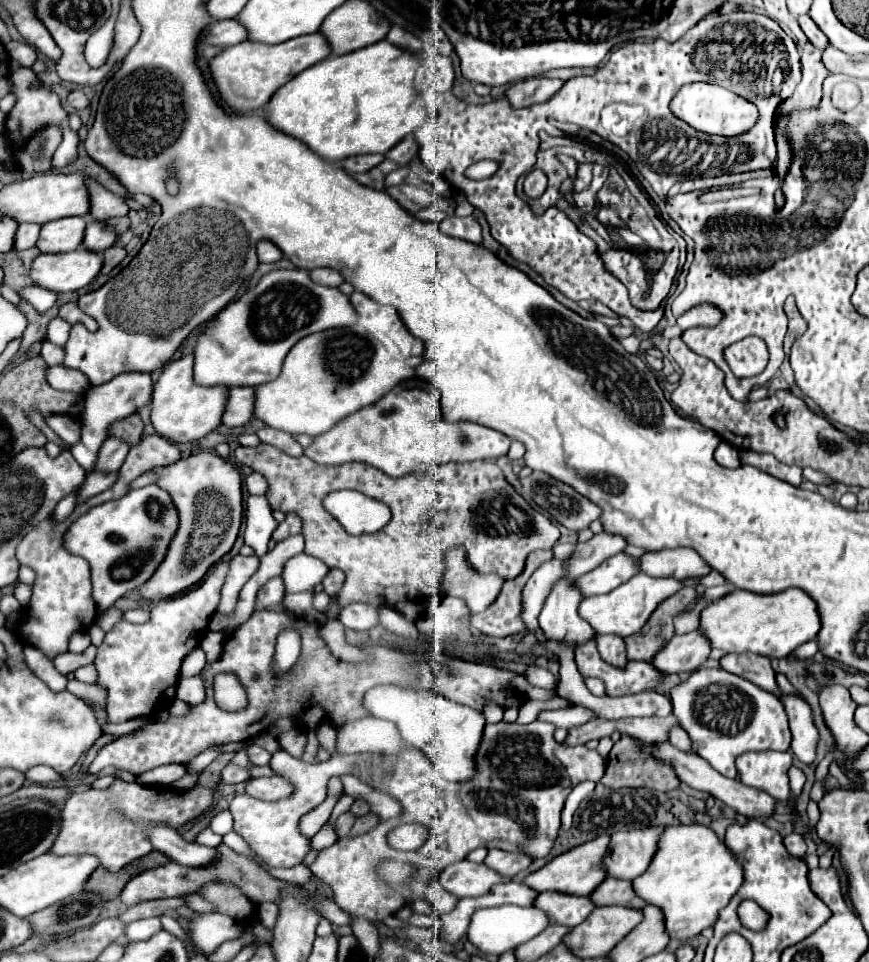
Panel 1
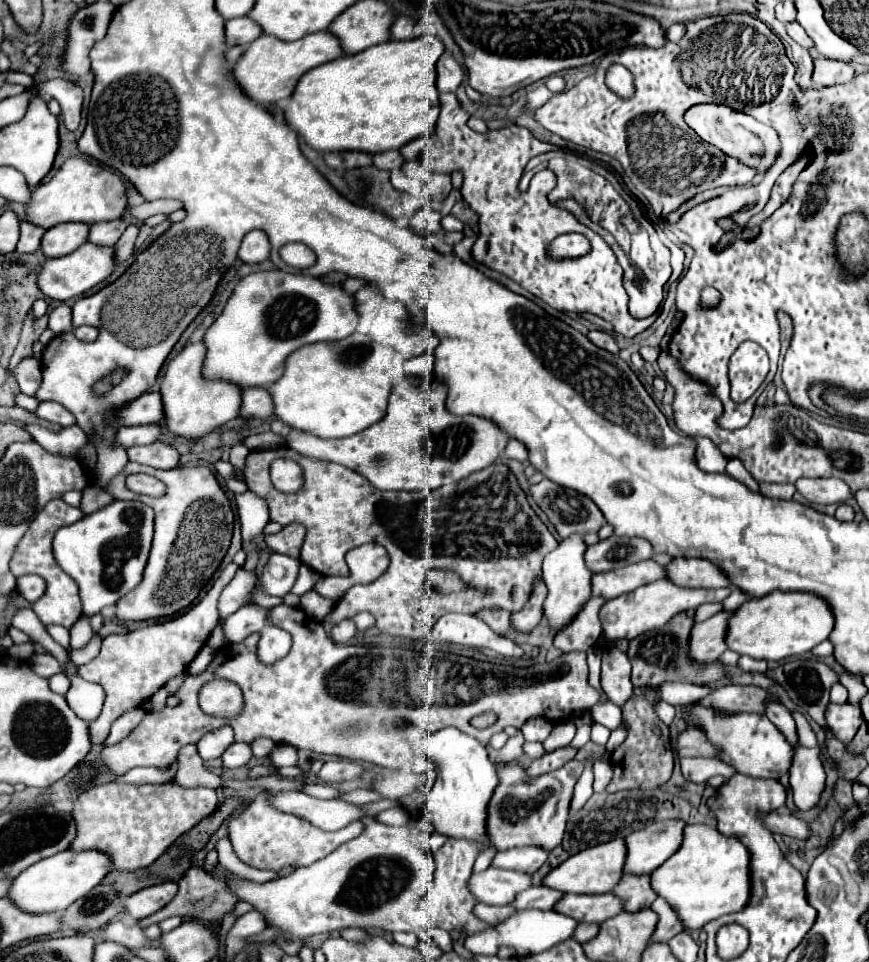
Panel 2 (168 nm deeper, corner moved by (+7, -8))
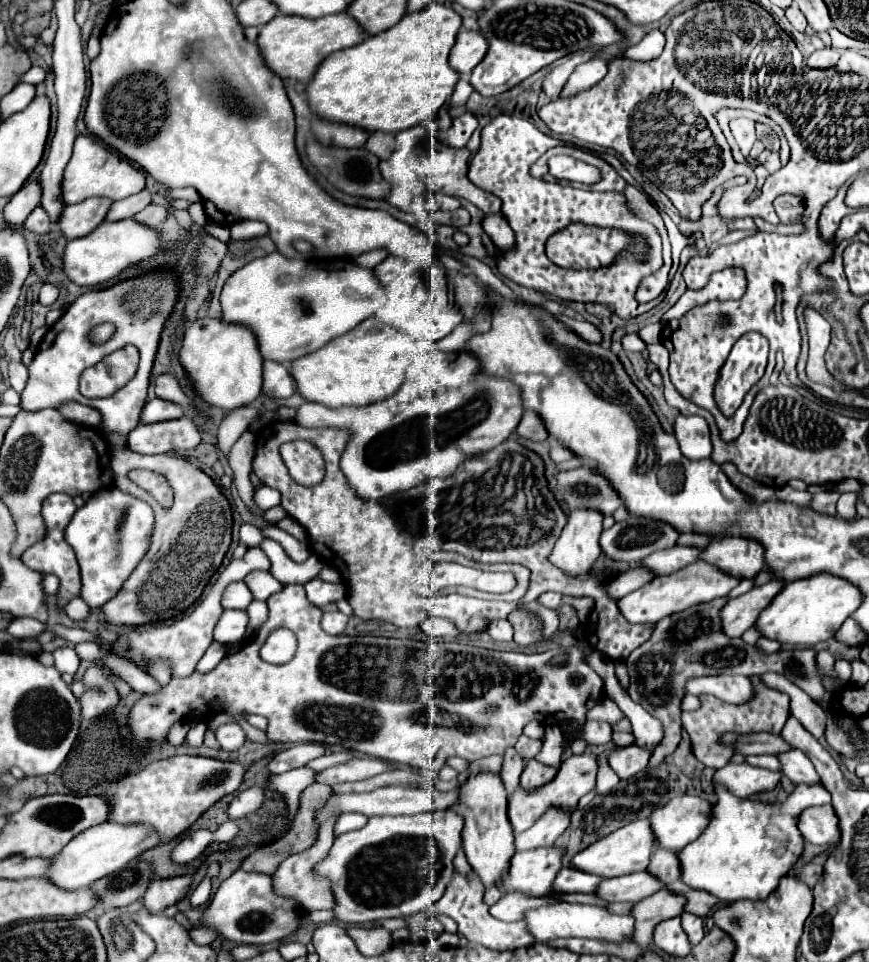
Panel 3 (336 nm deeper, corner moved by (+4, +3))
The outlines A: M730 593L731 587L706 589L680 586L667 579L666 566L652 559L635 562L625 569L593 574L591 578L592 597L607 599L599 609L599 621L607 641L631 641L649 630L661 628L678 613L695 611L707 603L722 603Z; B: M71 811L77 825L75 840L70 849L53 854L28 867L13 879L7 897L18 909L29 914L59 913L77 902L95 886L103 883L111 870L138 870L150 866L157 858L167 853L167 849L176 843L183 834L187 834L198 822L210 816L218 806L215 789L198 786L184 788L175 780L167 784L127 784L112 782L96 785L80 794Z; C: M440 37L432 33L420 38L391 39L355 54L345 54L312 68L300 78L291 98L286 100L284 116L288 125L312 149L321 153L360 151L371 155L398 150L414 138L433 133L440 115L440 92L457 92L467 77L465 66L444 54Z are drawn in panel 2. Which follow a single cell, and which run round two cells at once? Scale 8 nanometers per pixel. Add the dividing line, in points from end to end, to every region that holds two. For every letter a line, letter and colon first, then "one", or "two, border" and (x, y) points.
A: two, border (666, 579), (657, 579), (639, 585), (629, 592), (607, 600)
B: two, border (70, 849), (100, 849), (110, 859), (110, 864), (113, 868)
C: two, border (442, 56), (436, 63), (437, 90)

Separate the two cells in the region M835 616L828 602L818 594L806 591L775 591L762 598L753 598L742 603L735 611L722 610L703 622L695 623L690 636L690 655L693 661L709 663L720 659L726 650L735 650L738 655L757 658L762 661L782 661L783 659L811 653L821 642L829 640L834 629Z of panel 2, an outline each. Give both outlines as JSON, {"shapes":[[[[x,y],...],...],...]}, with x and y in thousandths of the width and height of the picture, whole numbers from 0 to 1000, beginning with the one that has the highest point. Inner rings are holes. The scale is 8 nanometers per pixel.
{"shapes":[[[[892,614],[877,622],[864,621],[846,633],[837,648],[835,669],[849,681],[900,687],[933,679],[945,667],[954,665],[960,650],[960,637],[946,620],[928,614]]],[[[832,633],[830,636],[825,636],[825,638],[822,638],[822,640],[814,642],[809,647],[800,648],[794,661],[794,681],[797,687],[816,689],[820,688],[820,686],[829,685],[830,680],[838,675],[838,670],[835,669],[837,648],[839,648],[839,643],[843,638],[845,635],[835,635]]]]}

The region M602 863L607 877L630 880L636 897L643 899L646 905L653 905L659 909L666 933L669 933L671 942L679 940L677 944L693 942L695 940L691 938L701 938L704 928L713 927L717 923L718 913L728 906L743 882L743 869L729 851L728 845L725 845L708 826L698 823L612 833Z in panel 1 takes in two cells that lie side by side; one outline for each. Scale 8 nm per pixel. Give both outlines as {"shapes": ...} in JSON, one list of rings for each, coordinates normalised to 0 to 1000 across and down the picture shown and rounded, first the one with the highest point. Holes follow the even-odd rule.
{"shapes":[[[[803,856],[764,860],[757,872],[756,885],[747,901],[733,913],[726,914],[732,932],[740,935],[743,941],[751,941],[758,945],[766,970],[770,970],[772,979],[777,980],[777,977],[781,977],[779,981],[797,979],[800,977],[795,975],[800,973],[803,976],[807,975],[810,965],[820,964],[825,959],[826,949],[838,942],[842,931],[852,924],[854,917],[855,903],[839,885],[838,878],[834,878],[833,874],[829,873],[815,859]]],[[[756,859],[704,866],[693,893],[699,912],[726,916],[740,909],[756,885],[763,863]]]]}

